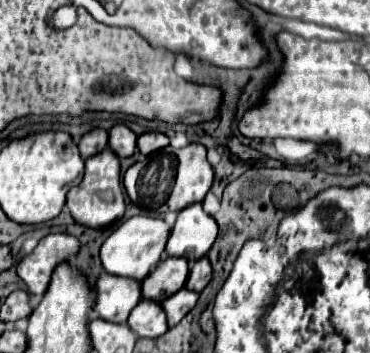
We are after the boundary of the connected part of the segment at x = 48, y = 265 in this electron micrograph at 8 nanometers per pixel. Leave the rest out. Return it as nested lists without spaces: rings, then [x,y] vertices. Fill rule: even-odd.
[[[51,233],[45,235],[39,245],[17,263],[17,275],[27,283],[27,291],[31,295],[43,295],[49,277],[61,261],[67,261],[69,255],[75,255],[79,249],[79,241],[67,233]]]

